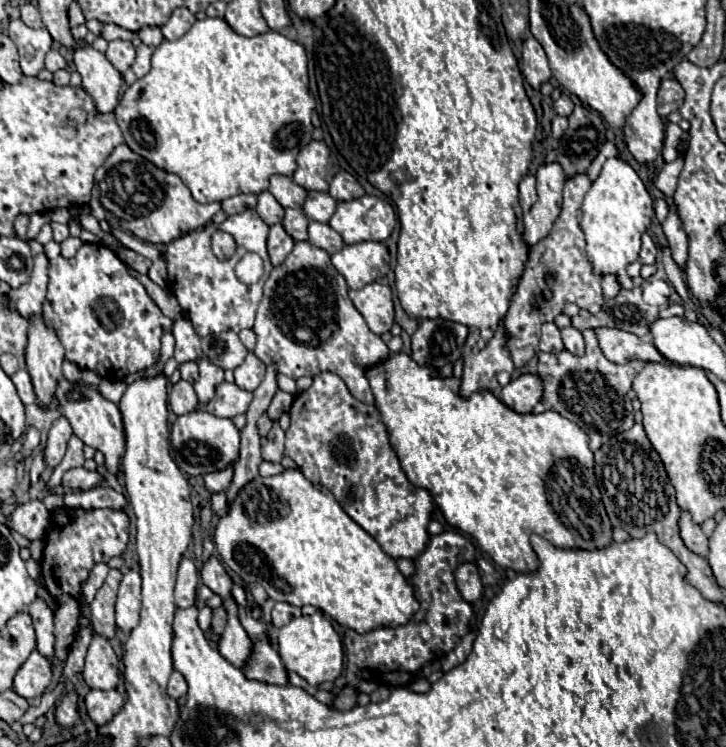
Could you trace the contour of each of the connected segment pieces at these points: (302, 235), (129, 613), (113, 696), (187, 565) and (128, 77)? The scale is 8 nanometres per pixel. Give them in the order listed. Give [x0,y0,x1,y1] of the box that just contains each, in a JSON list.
[[283,209,309,241],[117,569,141,631],[85,689,125,725],[175,559,197,609],[123,45,153,85]]

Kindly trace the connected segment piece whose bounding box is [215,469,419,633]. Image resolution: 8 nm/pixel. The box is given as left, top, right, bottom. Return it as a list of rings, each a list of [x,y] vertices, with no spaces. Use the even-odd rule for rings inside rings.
[[[287,469],[285,473],[281,475],[275,475],[275,477],[255,477],[251,483],[247,483],[237,499],[231,503],[229,507],[229,513],[225,517],[221,517],[221,521],[217,523],[217,529],[215,529],[215,545],[217,545],[217,551],[219,555],[223,557],[223,561],[229,565],[231,571],[235,571],[243,583],[261,583],[267,591],[267,595],[273,599],[273,601],[285,601],[285,603],[291,603],[291,605],[303,607],[304,605],[313,605],[317,609],[321,609],[323,613],[327,613],[331,619],[335,619],[339,625],[343,627],[349,627],[349,629],[355,629],[357,633],[369,633],[373,629],[379,629],[379,627],[399,627],[399,625],[405,625],[417,611],[419,611],[419,601],[415,599],[415,591],[413,591],[413,585],[401,575],[401,571],[397,569],[397,563],[379,547],[379,543],[367,533],[363,531],[343,509],[341,505],[337,503],[337,499],[333,497],[333,493],[325,487],[319,487],[319,485],[313,485],[311,481],[307,481],[303,477],[303,473],[299,469]]]

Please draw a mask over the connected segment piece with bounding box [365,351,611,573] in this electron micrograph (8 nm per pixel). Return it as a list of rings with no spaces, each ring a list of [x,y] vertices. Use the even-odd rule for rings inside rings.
[[[399,351],[399,353],[389,353],[389,357],[381,359],[381,363],[367,367],[365,369],[365,377],[371,383],[373,395],[375,395],[375,405],[381,413],[381,421],[387,427],[389,433],[389,443],[401,463],[403,473],[407,475],[407,479],[417,485],[417,487],[425,487],[429,489],[429,493],[433,495],[435,503],[439,505],[439,509],[443,511],[445,519],[449,525],[469,533],[475,537],[475,541],[479,543],[479,547],[489,553],[489,557],[501,565],[503,569],[513,569],[513,571],[523,571],[523,573],[531,573],[537,569],[539,561],[535,551],[529,545],[529,535],[537,533],[541,537],[545,537],[549,543],[553,543],[555,547],[569,547],[569,549],[599,549],[611,543],[611,521],[605,513],[605,507],[601,503],[601,493],[597,487],[597,479],[593,473],[593,453],[589,449],[589,437],[585,435],[585,431],[581,431],[573,421],[565,419],[563,415],[557,415],[557,411],[543,411],[543,413],[517,413],[513,409],[509,409],[505,403],[501,403],[501,399],[493,393],[493,391],[477,391],[471,397],[463,397],[459,393],[461,387],[461,379],[457,377],[439,377],[435,367],[425,365],[417,365],[413,361],[411,355]]]

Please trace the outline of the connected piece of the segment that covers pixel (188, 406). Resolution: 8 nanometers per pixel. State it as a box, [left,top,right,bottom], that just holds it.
[169,381,199,415]

